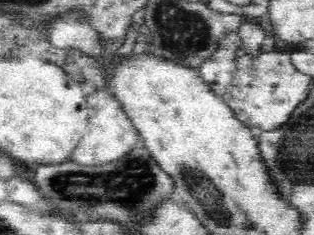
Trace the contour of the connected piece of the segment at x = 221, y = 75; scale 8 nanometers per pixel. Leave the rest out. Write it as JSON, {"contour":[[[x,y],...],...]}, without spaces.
{"contour":[[[231,32],[221,40],[220,50],[199,66],[199,76],[213,94],[221,97],[225,92],[236,69],[236,53],[240,48],[239,37]]]}

